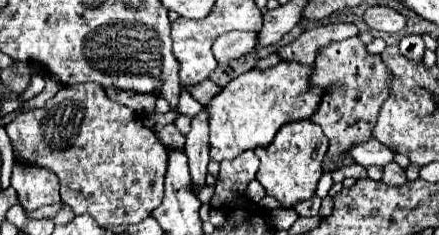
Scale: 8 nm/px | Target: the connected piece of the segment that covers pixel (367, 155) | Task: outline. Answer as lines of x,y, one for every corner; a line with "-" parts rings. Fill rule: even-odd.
370,139
370,141
366,141
366,143
360,143
360,145
352,147
350,155
352,155
352,159
354,159
358,165
362,165
362,167
368,167
368,165
384,167
384,165
388,165
388,163
394,161
394,155
396,155
396,153
394,153
392,149
388,149
388,147
384,147
380,141

